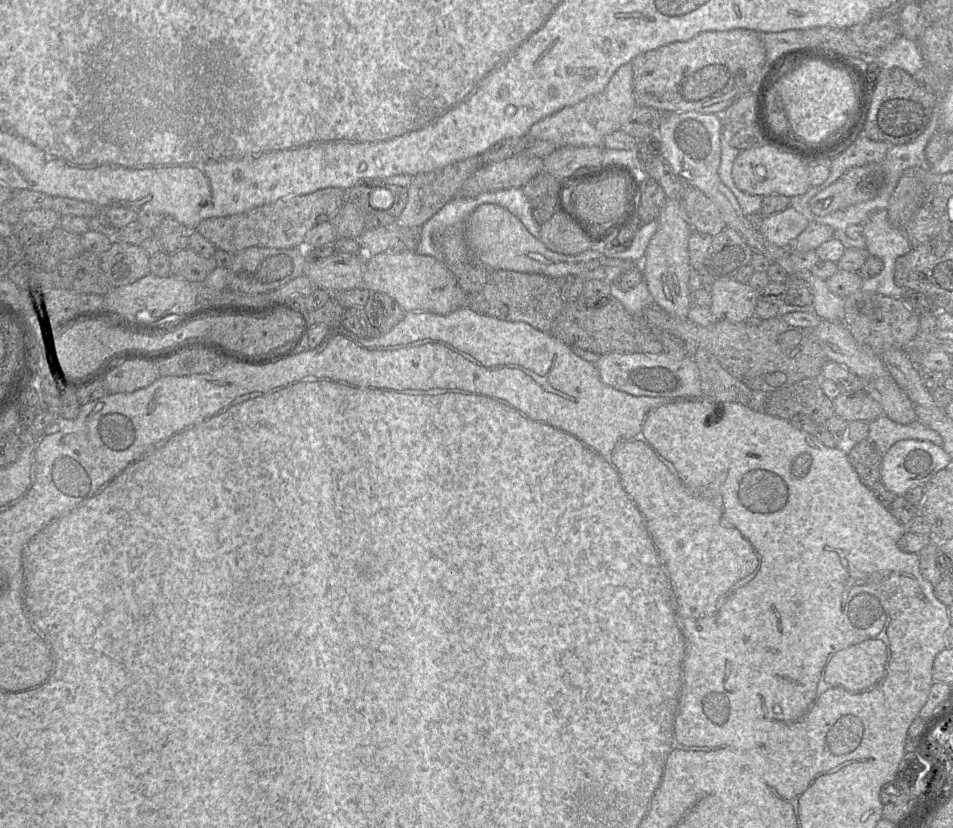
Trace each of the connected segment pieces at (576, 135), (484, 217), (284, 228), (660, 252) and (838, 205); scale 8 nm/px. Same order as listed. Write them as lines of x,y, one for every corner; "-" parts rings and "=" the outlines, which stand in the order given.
628,63
616,70
600,94
541,119
531,126
528,136
553,142
558,148
602,147
605,136
620,130
636,107
639,106
633,95
633,69
631,63
=
483,204
471,213
465,222
465,238
476,262
488,271
508,270
554,279
574,275
584,281
597,279
613,283
621,273
640,264
607,257
601,247
592,247
574,256
550,251
514,214
496,204
=
325,187
311,193
281,198
243,213
207,218
202,220
195,230
216,249
230,254
250,247
276,249
304,247
307,233
317,225
316,217
325,213
331,218
344,203
343,195
342,188
=
667,198
657,221
657,230
651,238
641,262
644,280
655,305
671,316
686,320
691,307
689,293
690,260
688,241
692,227
685,219
678,199
=
869,163
849,169
834,183
810,200
816,216
826,216
878,196
885,185
882,163

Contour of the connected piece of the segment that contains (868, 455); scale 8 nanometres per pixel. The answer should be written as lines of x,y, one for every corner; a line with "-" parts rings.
870,440
849,444
846,449
849,463
857,473
861,483
872,488
881,478
881,454

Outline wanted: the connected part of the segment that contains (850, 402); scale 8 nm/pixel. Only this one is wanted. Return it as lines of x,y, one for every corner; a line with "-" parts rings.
841,391
832,402
834,415
845,422
870,423
883,415
879,404
864,391

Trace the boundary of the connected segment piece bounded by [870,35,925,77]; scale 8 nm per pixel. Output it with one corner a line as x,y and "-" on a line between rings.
902,35
870,59
875,60
881,69
898,67
913,77
925,66
917,40

